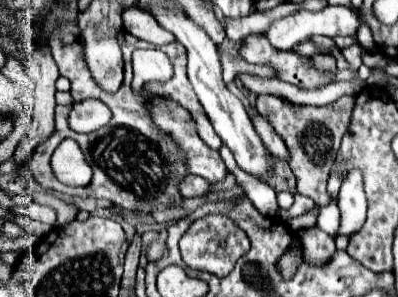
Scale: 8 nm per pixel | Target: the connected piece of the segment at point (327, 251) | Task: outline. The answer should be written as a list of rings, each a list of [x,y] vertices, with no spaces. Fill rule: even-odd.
[[[318,227],[302,229],[300,239],[302,239],[302,245],[304,245],[304,259],[312,265],[324,265],[336,253],[334,237],[320,231]]]

